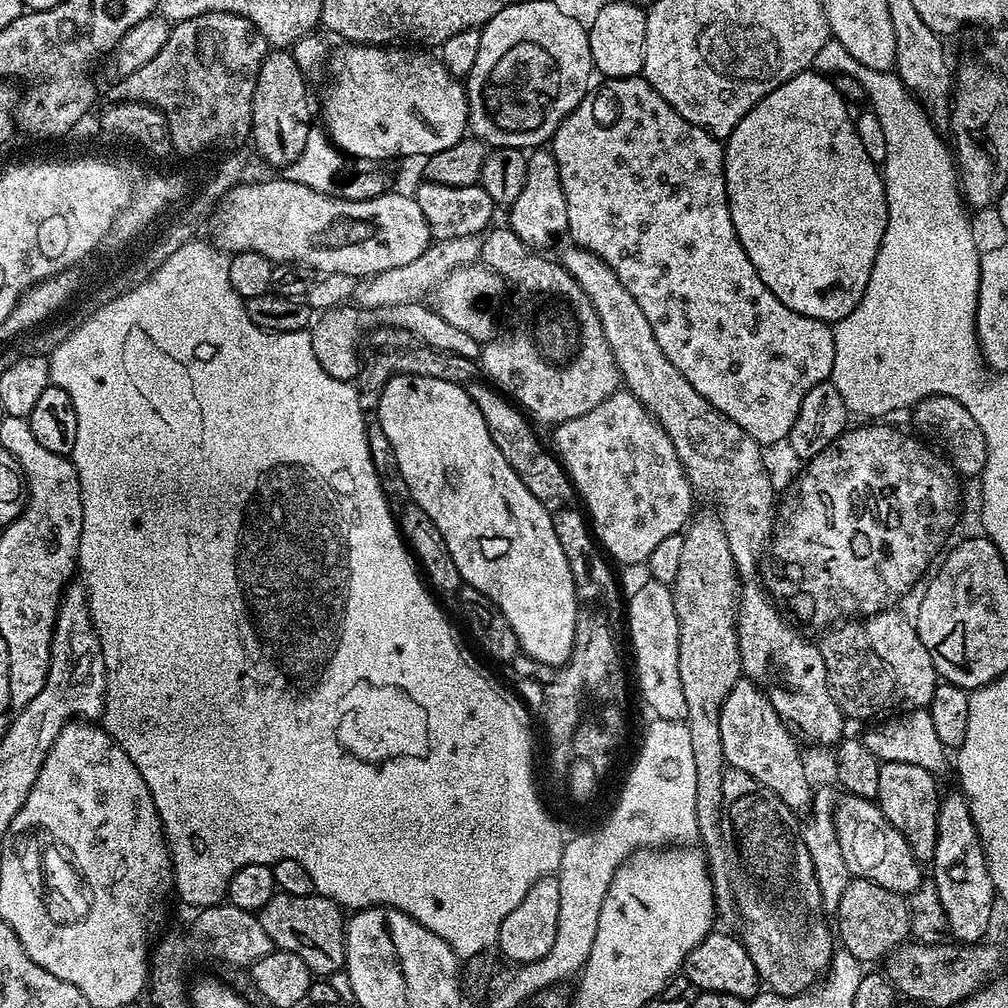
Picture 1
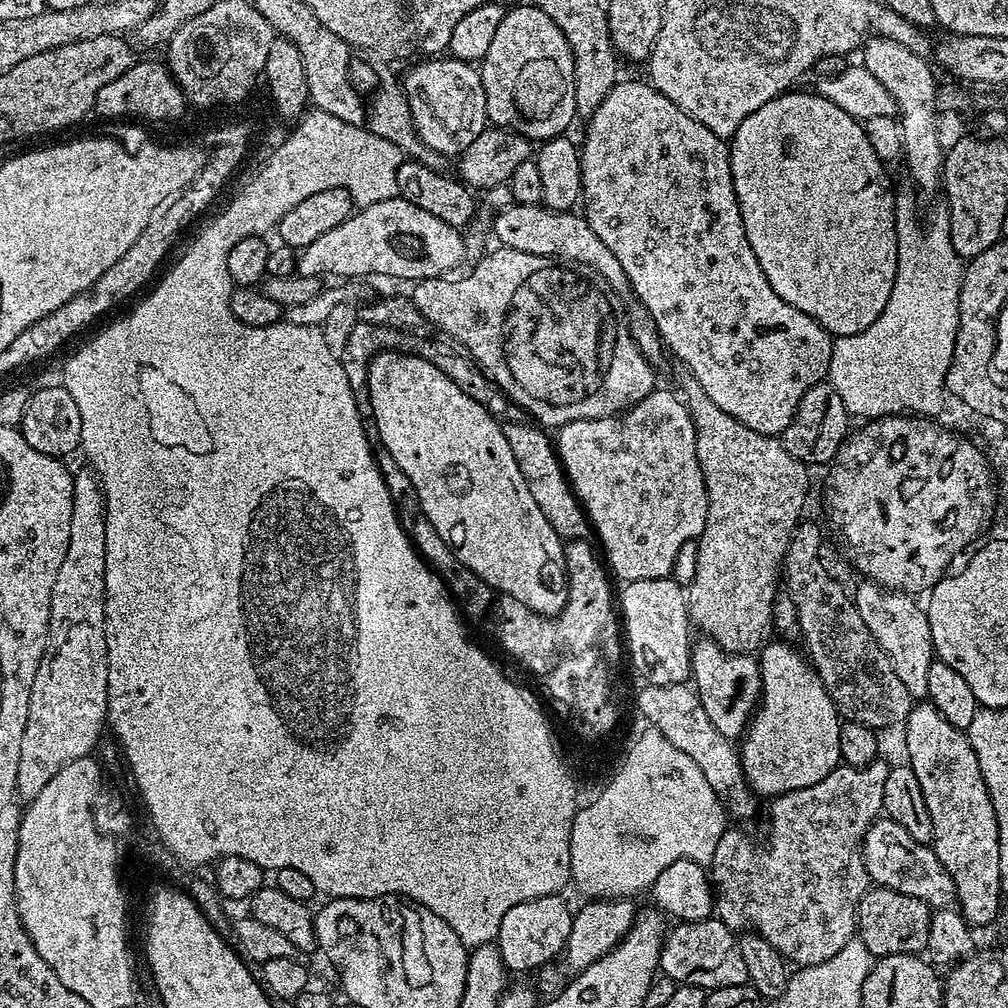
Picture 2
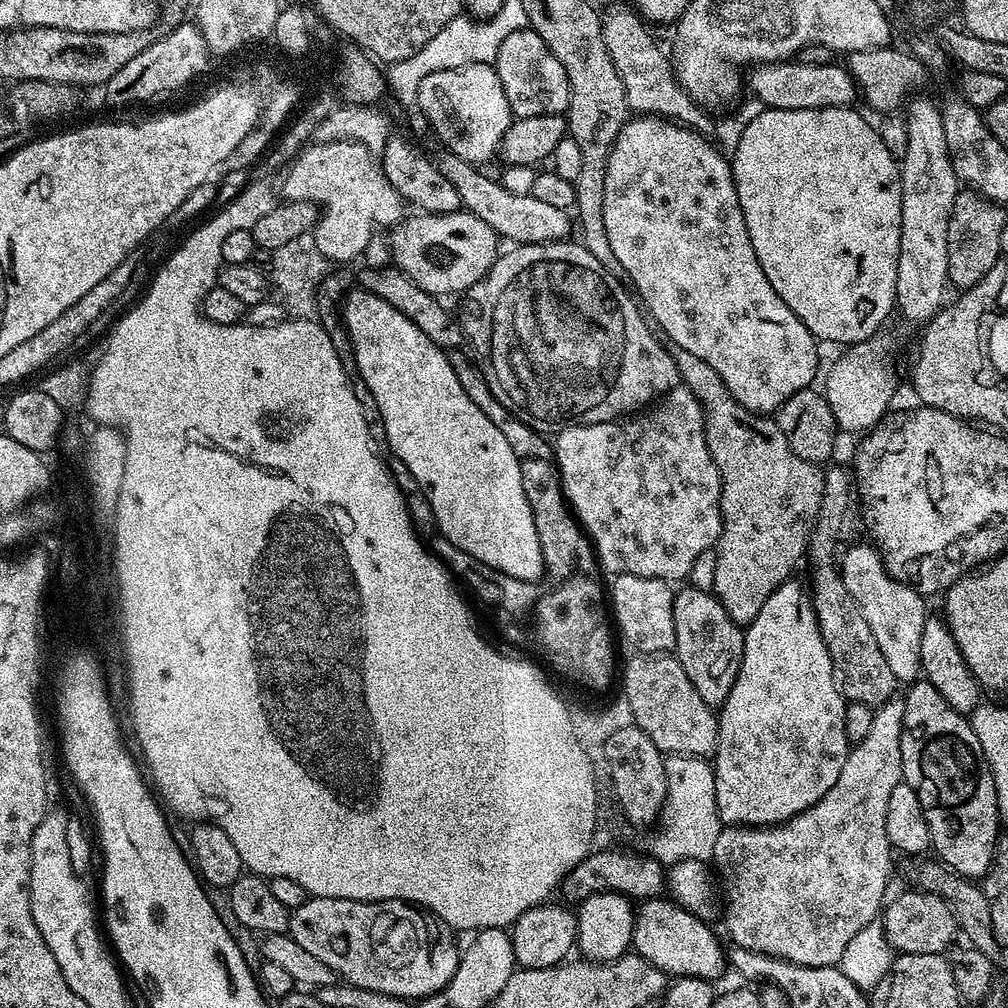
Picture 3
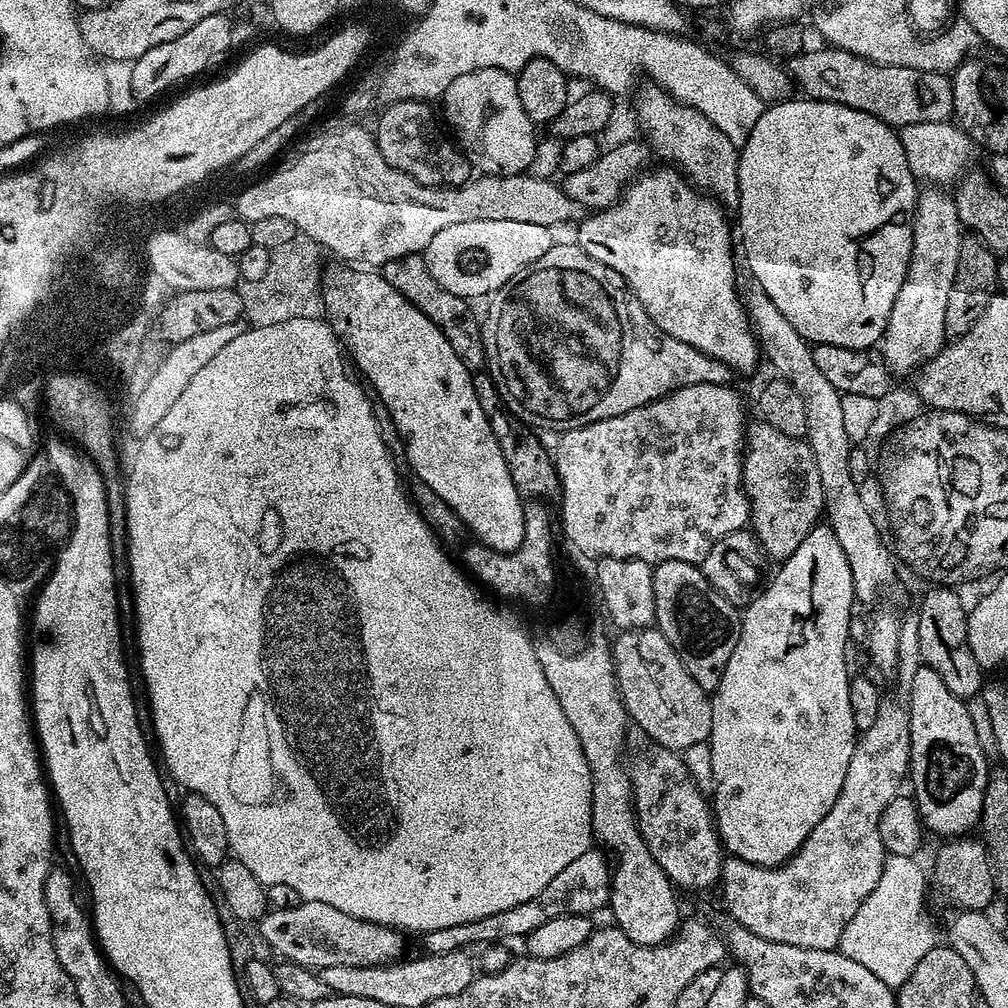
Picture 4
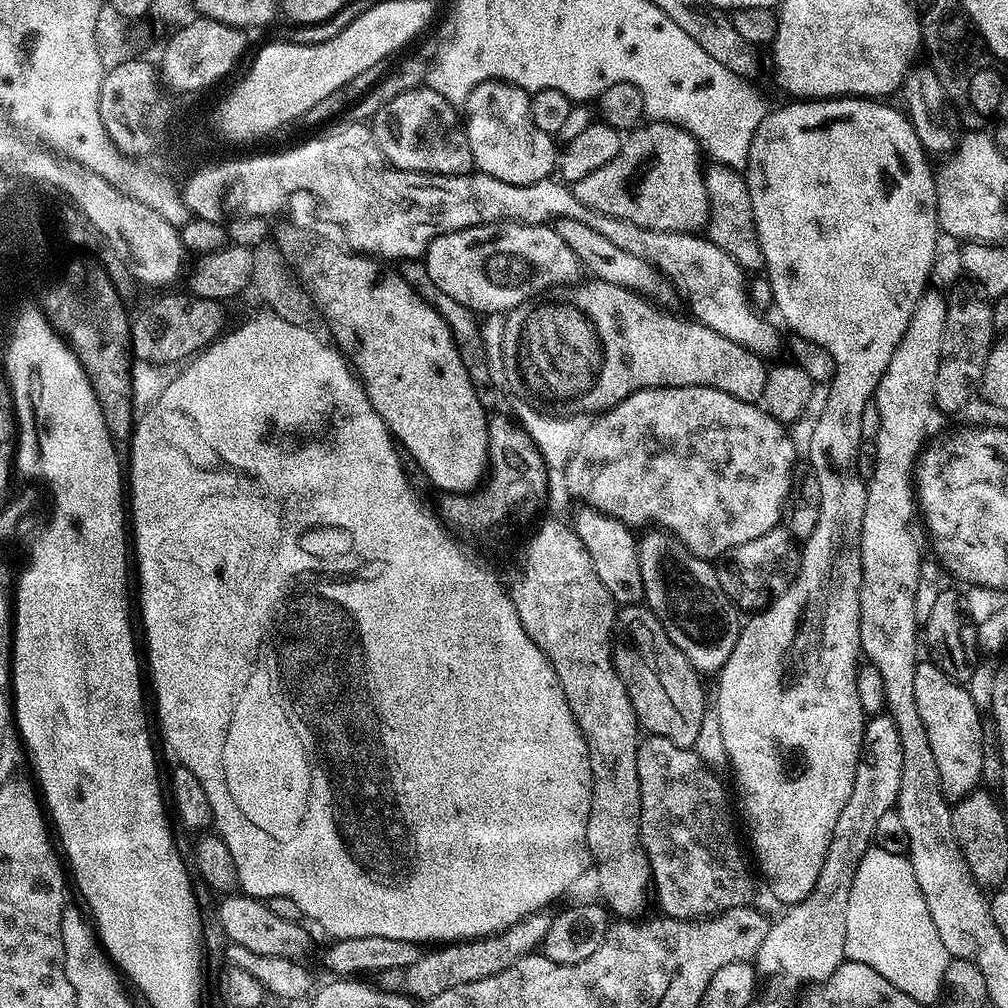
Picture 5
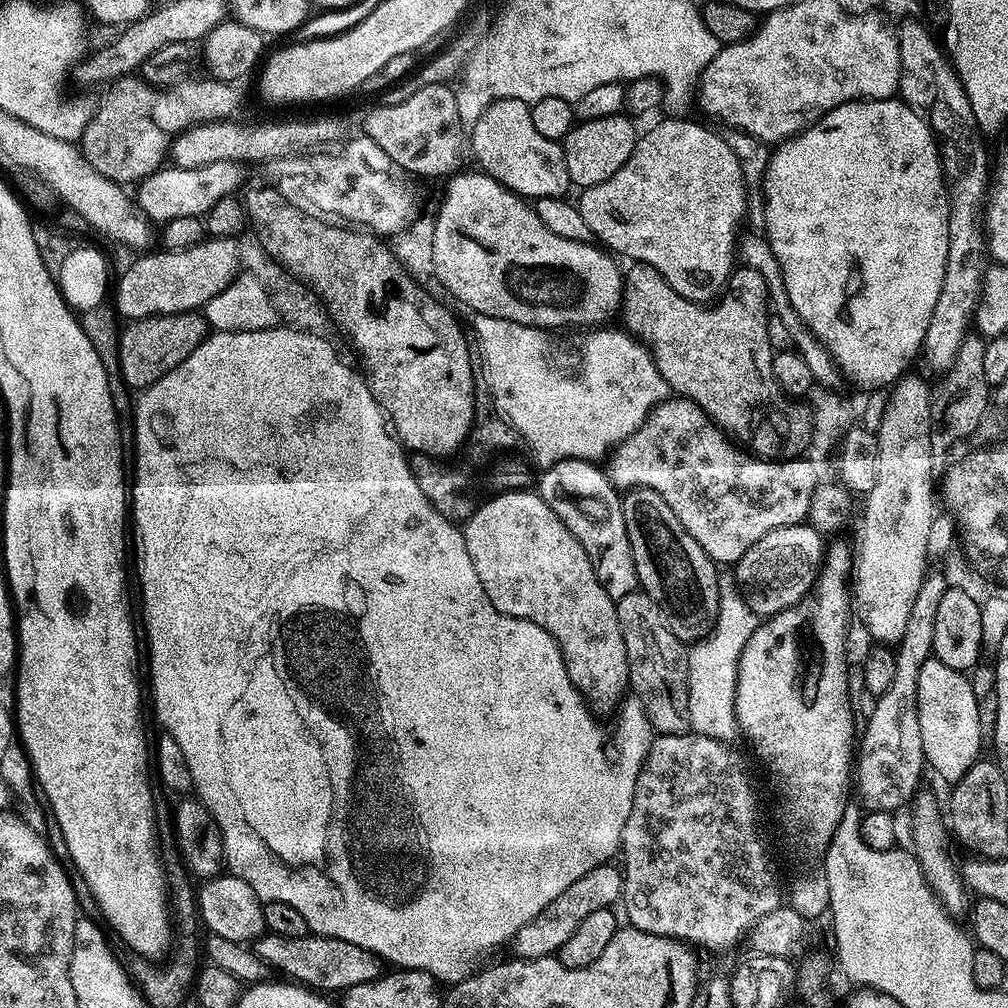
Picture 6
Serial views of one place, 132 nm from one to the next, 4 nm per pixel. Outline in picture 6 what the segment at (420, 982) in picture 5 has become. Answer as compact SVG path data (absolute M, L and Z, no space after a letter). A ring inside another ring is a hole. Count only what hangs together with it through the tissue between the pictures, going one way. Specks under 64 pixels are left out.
M609 862L600 864L594 870L582 874L578 882L570 882L550 906L546 906L537 916L530 918L526 926L521 928L512 935L510 941L511 955L521 960L537 960L543 956L556 956L560 951L562 942L574 934L574 929L589 914L594 914L594 910L603 908L612 908L613 905L621 899L624 890L624 878L619 867L615 868L615 863Z

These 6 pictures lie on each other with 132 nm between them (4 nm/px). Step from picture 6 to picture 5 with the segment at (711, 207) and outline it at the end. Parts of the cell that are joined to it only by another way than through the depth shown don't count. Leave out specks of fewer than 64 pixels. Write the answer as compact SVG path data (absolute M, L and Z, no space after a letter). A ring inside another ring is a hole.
M644 122L623 137L618 154L614 154L606 166L586 174L586 178L571 185L571 190L578 202L594 206L594 210L602 210L602 214L610 214L614 218L622 218L659 232L695 233L703 229L709 220L705 169L700 166L700 156L702 149L698 141L684 128L663 122Z

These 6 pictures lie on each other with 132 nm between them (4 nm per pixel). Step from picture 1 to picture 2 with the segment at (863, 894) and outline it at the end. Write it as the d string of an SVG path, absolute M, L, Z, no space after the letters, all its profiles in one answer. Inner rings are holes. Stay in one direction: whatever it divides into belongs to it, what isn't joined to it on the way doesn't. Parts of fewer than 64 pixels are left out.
M879 886L869 887L860 899L860 905L856 911L856 930L858 939L870 950L873 958L881 956L893 956L894 954L910 954L915 956L923 953L927 946L927 938L930 933L930 922L933 909L926 902L918 898L910 898L910 894L898 894L898 890L890 890Z

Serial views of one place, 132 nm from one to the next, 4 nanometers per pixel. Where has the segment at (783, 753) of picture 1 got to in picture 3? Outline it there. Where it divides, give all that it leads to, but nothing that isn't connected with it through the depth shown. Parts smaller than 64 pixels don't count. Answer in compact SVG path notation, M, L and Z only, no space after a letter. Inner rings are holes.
M691 586L681 588L684 589L677 591L672 597L676 639L674 655L682 670L686 670L686 678L694 682L694 690L702 694L702 702L716 710L726 702L738 678L738 670L744 657L745 629L733 622L712 592L703 592Z

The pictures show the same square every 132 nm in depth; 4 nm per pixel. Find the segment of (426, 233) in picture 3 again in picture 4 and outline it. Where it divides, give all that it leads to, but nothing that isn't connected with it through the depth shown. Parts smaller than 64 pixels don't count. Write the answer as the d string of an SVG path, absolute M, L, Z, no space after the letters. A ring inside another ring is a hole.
M471 220L446 226L430 238L422 255L430 274L450 294L465 298L491 297L501 288L511 285L529 266L536 263L554 243L553 233L546 226L534 226L534 222L494 222Z

